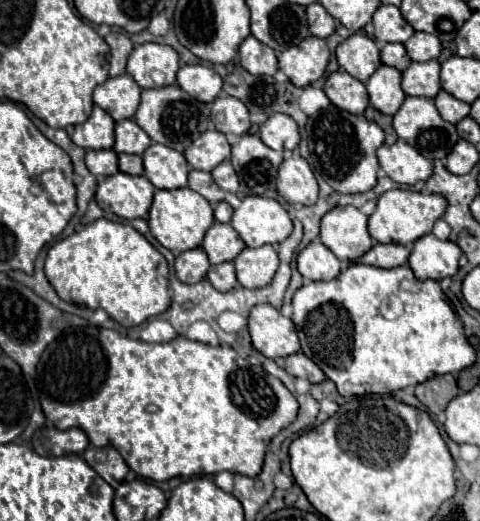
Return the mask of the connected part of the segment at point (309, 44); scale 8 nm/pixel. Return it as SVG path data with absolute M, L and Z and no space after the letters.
M310 35L302 39L302 43L282 51L278 55L278 65L296 87L304 87L324 75L328 57L330 53L326 41Z

